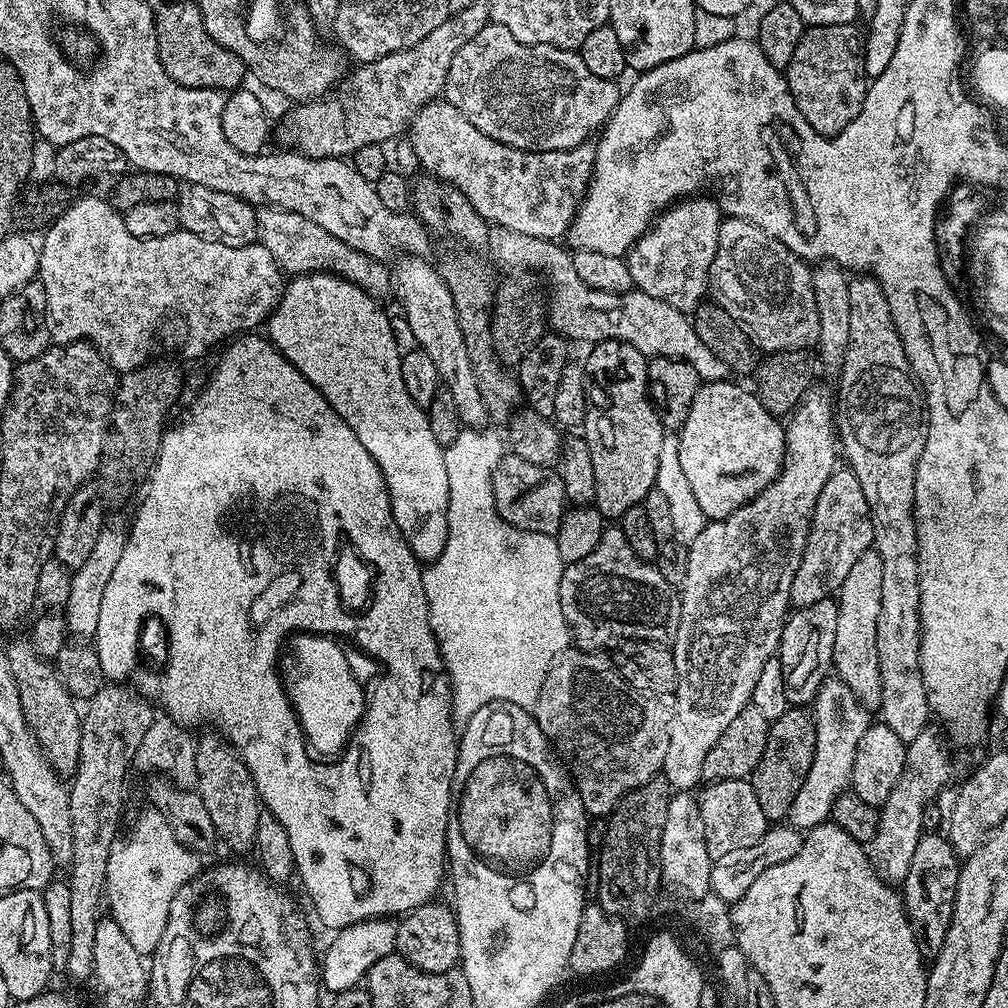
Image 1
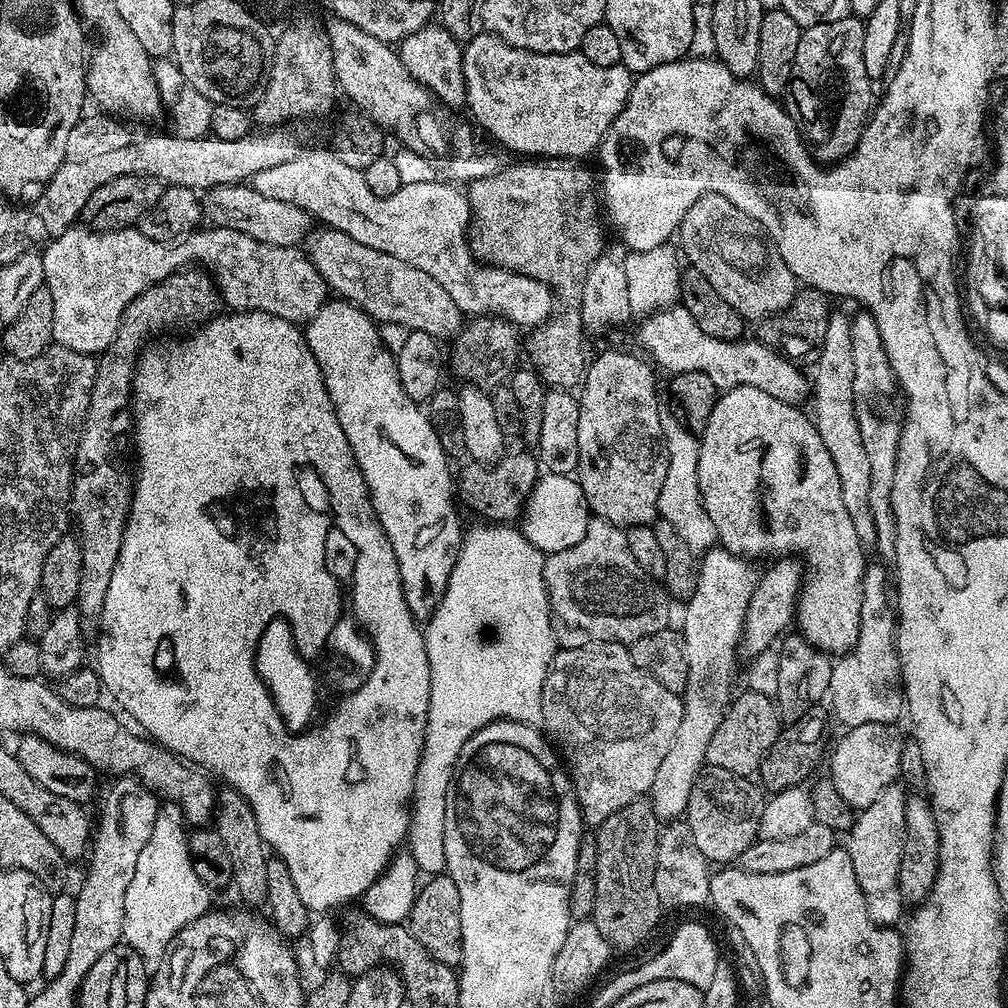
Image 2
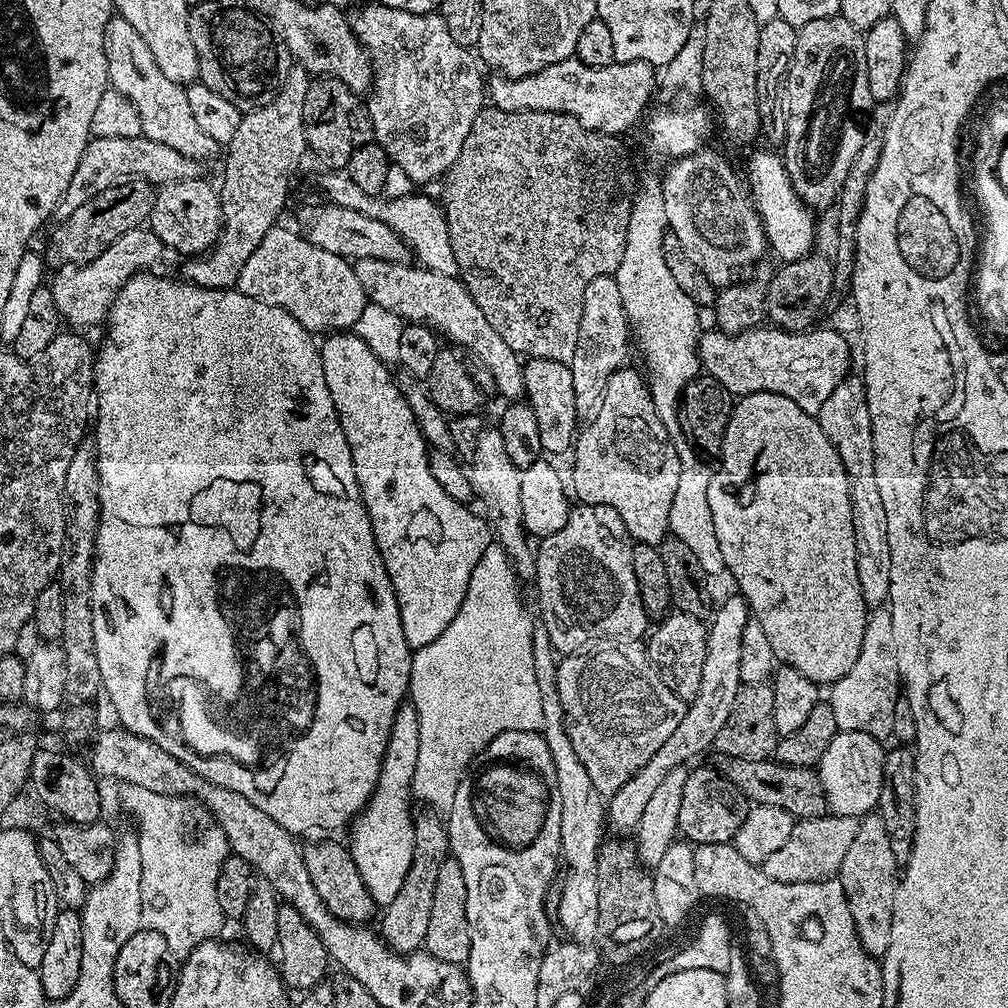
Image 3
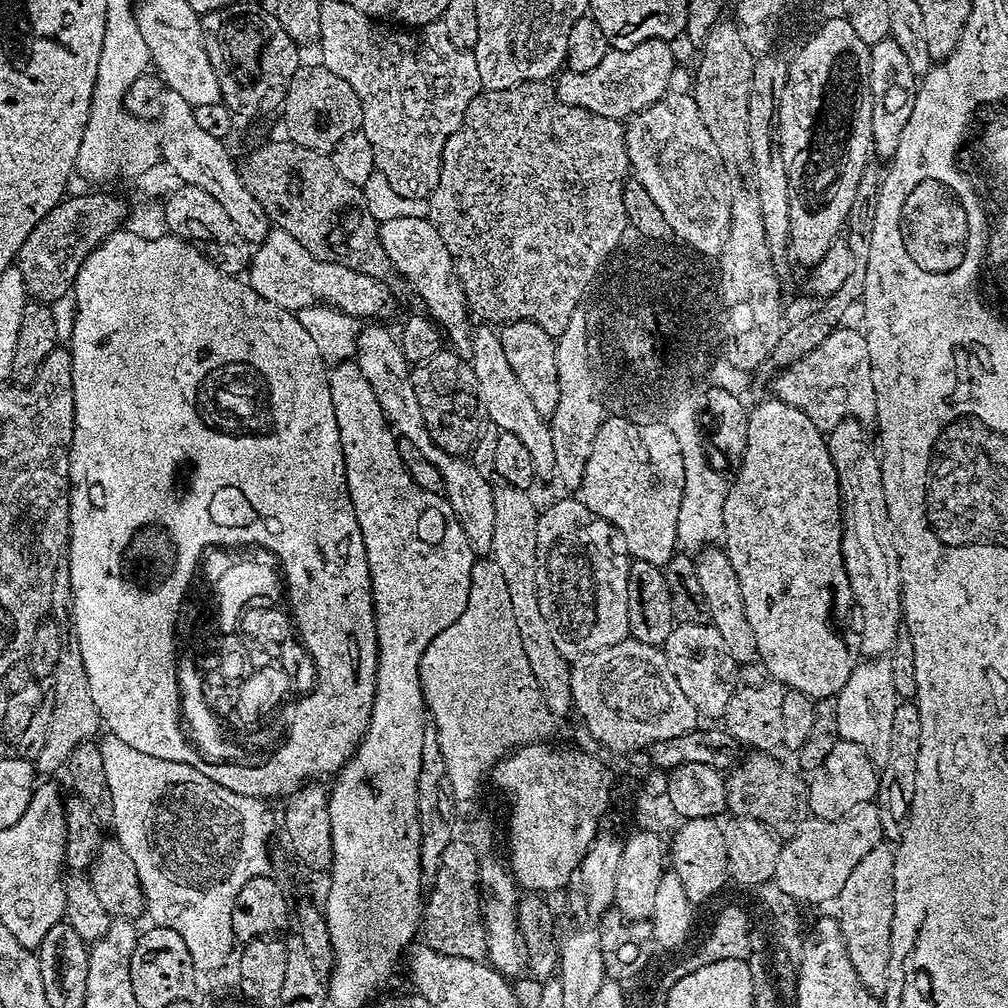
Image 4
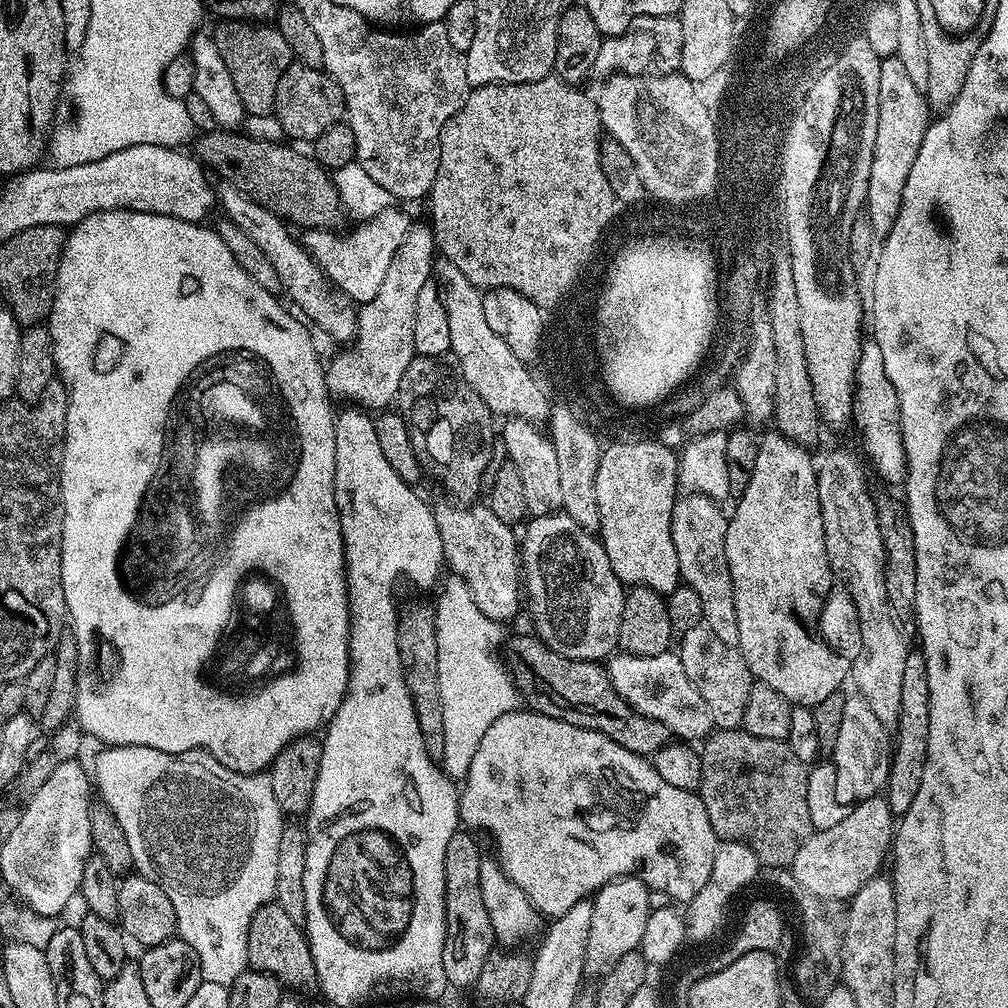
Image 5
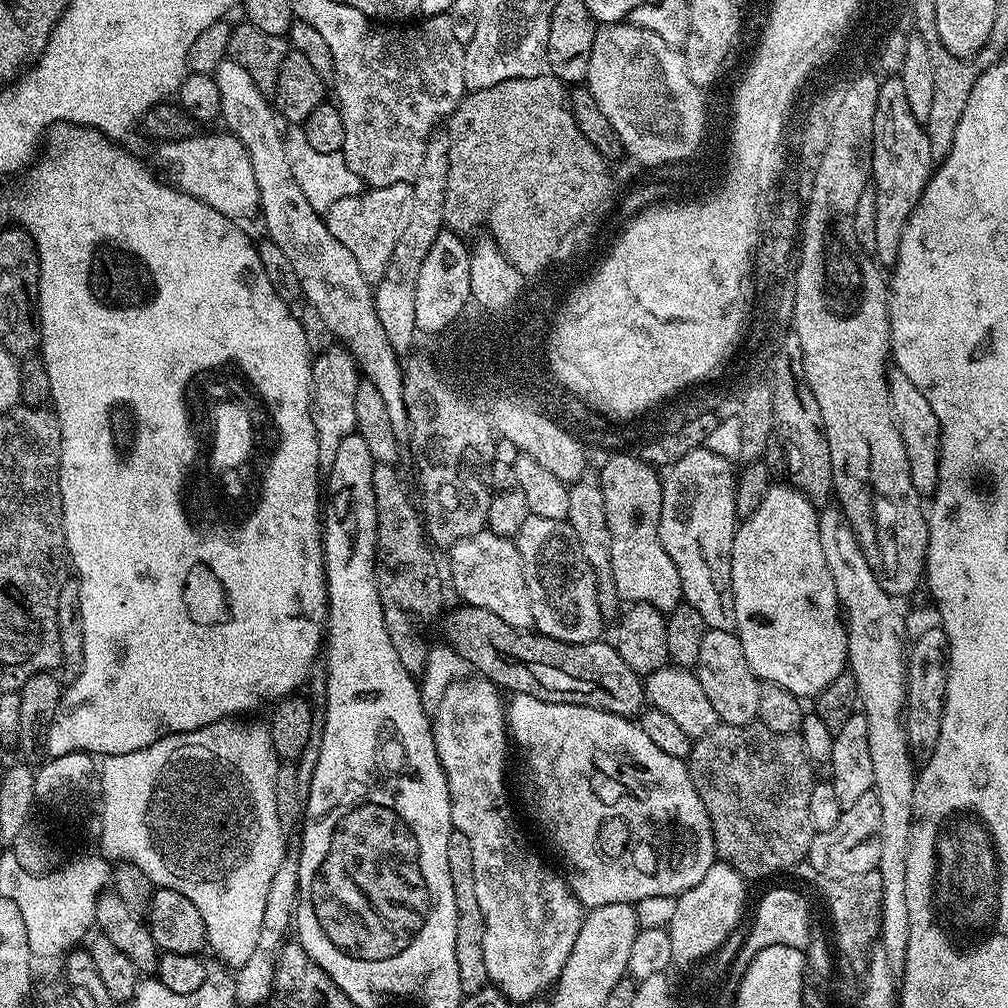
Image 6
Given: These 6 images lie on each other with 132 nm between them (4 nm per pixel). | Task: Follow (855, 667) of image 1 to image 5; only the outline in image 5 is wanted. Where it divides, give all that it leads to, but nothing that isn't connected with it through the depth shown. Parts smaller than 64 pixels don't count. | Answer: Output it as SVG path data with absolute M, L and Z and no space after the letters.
M859 694L849 695L842 706L838 746L834 746L830 754L830 762L836 768L838 802L848 808L871 796L879 796L887 789L893 743L889 729L878 720L874 710L870 710L870 702L866 702Z

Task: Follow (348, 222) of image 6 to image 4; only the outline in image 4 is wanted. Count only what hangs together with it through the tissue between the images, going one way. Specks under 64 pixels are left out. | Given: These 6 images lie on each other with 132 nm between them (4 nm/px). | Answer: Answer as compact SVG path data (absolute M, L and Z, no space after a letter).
M273 227L264 241L255 245L246 269L246 282L262 298L266 298L266 302L274 302L274 306L294 313L319 302L355 318L376 318L384 303L390 300L388 289L382 282L358 270L319 261L293 235L278 227Z

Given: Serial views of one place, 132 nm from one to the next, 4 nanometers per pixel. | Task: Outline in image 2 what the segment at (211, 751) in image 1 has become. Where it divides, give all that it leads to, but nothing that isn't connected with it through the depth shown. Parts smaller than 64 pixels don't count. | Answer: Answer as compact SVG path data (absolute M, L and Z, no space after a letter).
M227 786L219 789L218 803L214 809L214 828L226 846L226 854L230 854L231 887L236 888L237 894L248 903L245 905L263 905L266 898L266 866L270 852L258 830L258 818L254 818L254 810L242 793Z

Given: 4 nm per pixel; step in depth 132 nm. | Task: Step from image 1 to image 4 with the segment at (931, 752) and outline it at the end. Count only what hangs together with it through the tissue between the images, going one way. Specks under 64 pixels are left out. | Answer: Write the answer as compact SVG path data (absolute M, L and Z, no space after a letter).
M887 843L876 844L874 850L870 850L870 854L866 854L866 858L862 858L862 862L858 862L858 866L854 866L850 878L846 878L846 886L842 886L842 890L834 901L842 938L846 946L846 954L850 956L850 966L854 966L854 974L858 974L862 986L866 986L866 990L870 990L878 997L883 997L890 974L890 930L894 922L895 857L895 851Z

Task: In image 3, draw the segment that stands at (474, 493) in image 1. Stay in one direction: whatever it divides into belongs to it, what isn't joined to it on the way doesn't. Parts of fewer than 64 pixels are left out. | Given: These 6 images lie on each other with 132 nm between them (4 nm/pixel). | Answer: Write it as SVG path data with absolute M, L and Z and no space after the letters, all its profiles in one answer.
M495 542L489 543L486 554L478 558L478 566L474 566L470 574L466 598L462 598L462 606L454 622L450 622L434 642L413 651L408 696L418 714L418 766L414 766L412 794L417 801L432 806L431 809L437 813L447 814L465 772L473 767L477 754L491 740L498 738L498 734L540 732L544 727L538 678L534 678L534 624L524 613L516 584L516 570L503 548Z

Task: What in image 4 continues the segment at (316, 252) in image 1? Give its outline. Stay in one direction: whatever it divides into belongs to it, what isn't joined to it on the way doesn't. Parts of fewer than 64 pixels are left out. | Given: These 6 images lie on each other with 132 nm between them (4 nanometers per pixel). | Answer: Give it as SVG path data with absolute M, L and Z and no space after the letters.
M480 326L471 333L470 363L474 370L474 378L478 386L478 398L483 415L491 423L495 424L502 432L514 434L526 445L526 451L530 454L530 462L534 464L537 477L551 477L555 473L554 466L554 441L550 438L550 423L530 403L525 388L518 383L518 377L514 370L510 370L510 362L506 362L506 353L502 351L502 342L499 335L491 327Z

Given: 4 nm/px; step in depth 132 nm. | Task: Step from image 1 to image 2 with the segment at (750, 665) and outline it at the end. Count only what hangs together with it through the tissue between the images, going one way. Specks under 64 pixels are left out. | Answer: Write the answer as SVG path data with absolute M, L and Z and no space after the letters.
M723 546L711 548L699 557L698 586L683 605L682 639L688 667L682 693L684 713L682 722L678 722L678 734L674 734L670 750L662 757L662 763L654 773L650 793L652 809L661 822L679 821L687 813L690 790L694 790L694 782L706 767L706 746L710 746L714 730L718 730L734 699L732 683L736 680L736 648L738 652L748 603L761 577L752 564L755 563L751 559L735 556Z

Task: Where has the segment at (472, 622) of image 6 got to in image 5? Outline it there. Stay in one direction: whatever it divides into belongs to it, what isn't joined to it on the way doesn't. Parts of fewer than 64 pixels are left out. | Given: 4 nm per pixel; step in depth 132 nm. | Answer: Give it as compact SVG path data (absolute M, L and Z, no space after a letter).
M535 634L516 636L511 640L512 637L506 644L506 663L516 682L517 692L526 704L528 700L527 707L531 711L586 730L598 730L618 746L626 746L626 750L649 758L673 739L671 730L662 726L662 722L638 714L623 700L614 690L603 663L566 658L546 647Z

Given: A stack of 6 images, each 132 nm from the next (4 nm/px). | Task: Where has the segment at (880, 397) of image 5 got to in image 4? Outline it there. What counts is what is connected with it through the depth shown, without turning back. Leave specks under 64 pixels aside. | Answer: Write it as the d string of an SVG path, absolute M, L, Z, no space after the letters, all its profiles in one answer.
M841 326L836 328L826 342L814 346L804 356L799 356L790 367L777 371L776 381L771 381L771 391L775 399L785 400L790 406L802 410L810 422L819 428L821 432L827 434L832 431L838 422L846 419L859 420L861 424L868 426L876 418L876 395L874 394L874 382L870 378L870 358L868 357L868 347L863 331L859 327L848 328Z

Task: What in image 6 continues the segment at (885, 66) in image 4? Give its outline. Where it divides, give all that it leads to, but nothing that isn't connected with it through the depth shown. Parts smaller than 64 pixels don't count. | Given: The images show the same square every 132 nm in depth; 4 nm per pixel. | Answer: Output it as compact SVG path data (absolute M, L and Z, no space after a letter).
M888 74L880 80L878 102L874 106L874 142L872 143L872 178L878 202L874 256L881 265L891 266L898 258L898 242L902 242L902 230L922 198L922 190L932 177L934 161L930 150L928 129L910 111L906 89L898 74Z

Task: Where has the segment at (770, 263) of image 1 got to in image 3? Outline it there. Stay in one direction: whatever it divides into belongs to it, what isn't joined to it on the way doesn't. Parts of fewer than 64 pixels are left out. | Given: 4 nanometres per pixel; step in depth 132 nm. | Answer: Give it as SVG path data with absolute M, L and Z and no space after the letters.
M699 150L673 159L659 185L672 233L682 242L686 254L710 278L717 289L737 283L744 272L766 252L764 224L745 185L716 152Z

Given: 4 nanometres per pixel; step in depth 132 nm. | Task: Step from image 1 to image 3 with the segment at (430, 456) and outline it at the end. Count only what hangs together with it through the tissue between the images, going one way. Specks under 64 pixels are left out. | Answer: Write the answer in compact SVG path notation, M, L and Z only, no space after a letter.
M352 330L333 332L325 335L323 340L319 345L322 374L326 374L326 386L330 390L330 398L334 398L334 410L340 420L340 431L346 434L348 451L352 453L354 474L360 487L360 497L366 506L366 514L370 518L370 526L376 539L376 546L380 551L382 562L386 566L386 574L394 586L394 594L396 595L402 620L402 634L406 638L408 647L415 650L434 642L434 638L438 638L438 634L442 634L442 630L446 630L446 626L450 626L450 622L454 622L454 618L462 606L462 598L466 598L466 586L470 582L470 574L474 570L474 566L478 566L478 558L482 558L482 554L486 554L488 549L490 543L488 521L484 519L483 515L476 513L475 516L468 504L460 504L454 498L450 498L450 494L446 494L446 490L442 490L442 486L438 486L438 482L434 482L434 476L430 474L428 466L429 445L425 444L424 435L418 430L418 422L414 418L403 394L400 393L400 388L396 385L393 373L388 373L388 370L390 370L389 365L380 361L371 352L370 346L363 341L363 338L357 336Z

